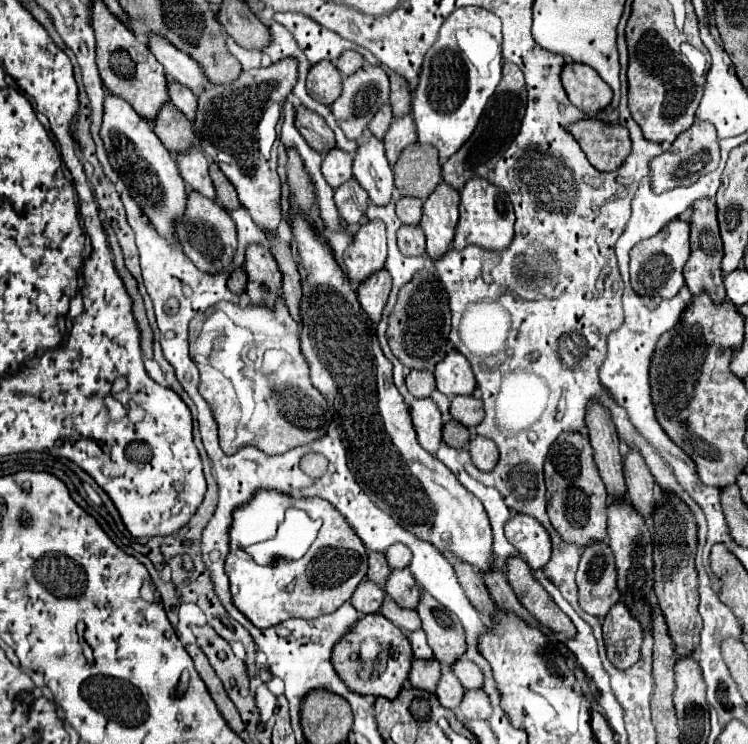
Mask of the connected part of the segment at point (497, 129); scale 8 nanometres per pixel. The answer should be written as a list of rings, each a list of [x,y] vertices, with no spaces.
[[[504,62],[500,86],[496,88],[496,94],[488,100],[486,108],[488,110],[484,110],[472,138],[468,138],[468,142],[452,158],[448,158],[448,162],[442,166],[444,182],[452,184],[456,190],[462,190],[462,186],[470,178],[476,178],[476,176],[488,178],[498,158],[504,154],[504,150],[508,150],[510,142],[514,142],[520,130],[520,122],[526,110],[526,84],[524,84],[524,74],[518,70],[516,64]]]

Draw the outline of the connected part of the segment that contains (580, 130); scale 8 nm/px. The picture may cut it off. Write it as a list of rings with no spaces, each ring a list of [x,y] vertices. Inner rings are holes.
[[[584,118],[568,126],[568,132],[576,138],[588,162],[600,172],[620,168],[630,154],[632,142],[622,124],[604,124],[596,118]]]

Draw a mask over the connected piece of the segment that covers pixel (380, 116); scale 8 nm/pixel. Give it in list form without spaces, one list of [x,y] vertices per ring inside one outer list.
[[[384,104],[384,106],[376,112],[376,116],[368,122],[368,128],[370,128],[370,132],[372,132],[378,140],[382,140],[384,134],[388,132],[388,128],[390,128],[390,122],[392,122],[392,110],[390,110],[390,104]]]

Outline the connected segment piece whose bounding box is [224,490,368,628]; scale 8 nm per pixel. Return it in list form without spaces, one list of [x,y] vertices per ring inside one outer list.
[[[258,490],[252,500],[240,508],[256,508],[252,512],[262,514],[258,506],[252,504],[278,504],[278,512],[284,512],[290,506],[304,508],[314,518],[322,518],[322,528],[312,548],[294,564],[286,562],[268,562],[268,566],[260,566],[252,560],[250,554],[244,552],[244,546],[238,544],[236,530],[230,530],[230,552],[224,564],[224,570],[230,580],[230,594],[234,606],[256,626],[270,628],[288,618],[318,618],[322,614],[332,614],[354,594],[356,586],[362,578],[366,578],[368,556],[364,544],[356,536],[356,532],[348,526],[348,522],[340,516],[340,512],[320,498],[292,498],[288,494],[280,494],[276,490]]]

